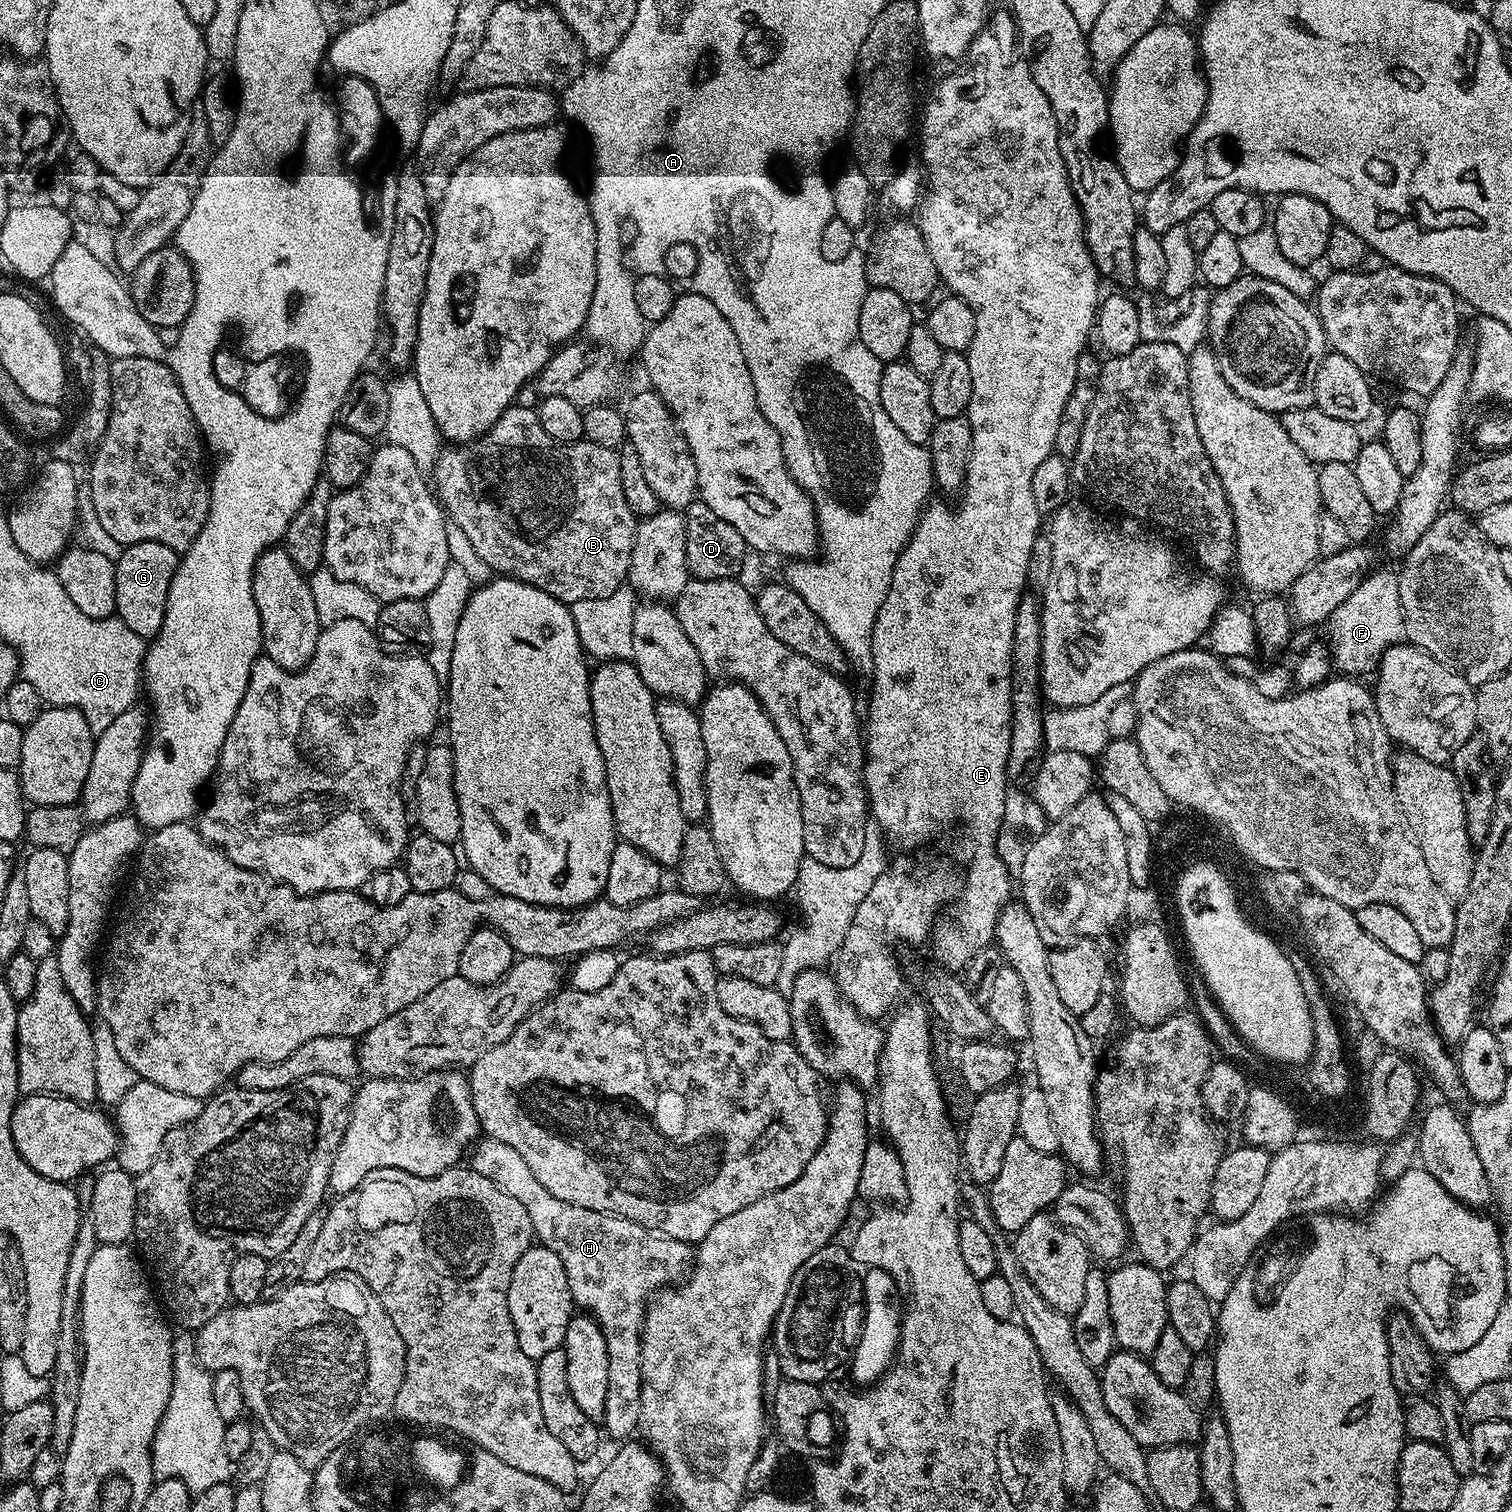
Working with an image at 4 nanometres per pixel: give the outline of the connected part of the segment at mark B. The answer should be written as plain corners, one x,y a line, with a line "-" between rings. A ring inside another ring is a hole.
513,406
504,411
490,426
490,430
482,433
477,440
469,440
463,446
448,446
440,453
436,460
434,477
434,495
440,501
441,508
444,509
447,519
451,523
457,524
466,533
466,538
470,538
470,546
474,546
474,554
490,566
493,573
504,578
521,580
554,598
558,598
563,604
572,605
586,599
602,599
614,594
616,590
626,584
628,578
628,567
630,566
630,550
634,546
636,537
636,525
638,518
626,506
626,498
622,495
622,470
620,469
620,453
615,448
598,446
591,444
589,440
579,440
573,444
563,444
554,442
546,430
542,430
542,422
538,418
536,408
520,408

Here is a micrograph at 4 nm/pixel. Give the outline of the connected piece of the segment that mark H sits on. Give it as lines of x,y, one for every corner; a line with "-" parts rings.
481,1139
471,1149
470,1167
482,1174
482,1178
490,1178
490,1182
506,1190
510,1198
518,1198
518,1202
526,1206
526,1214
530,1214
535,1239
543,1247
554,1250
558,1258
562,1258
562,1266
566,1266
566,1278
570,1282
573,1305
596,1319
602,1330
602,1338
606,1338
606,1354
610,1354
610,1386
606,1390
603,1431
607,1435
609,1432
612,1436
624,1436
620,1438
631,1437
628,1435
635,1433
640,1423
640,1330
644,1323
644,1309
657,1290
679,1285
687,1277
694,1260
693,1245
651,1232
648,1228
638,1226
638,1222
613,1216
611,1212
590,1210
562,1202
562,1198
554,1198
554,1194
550,1194
550,1190
546,1190
546,1186
534,1178
522,1154
506,1146
506,1142

